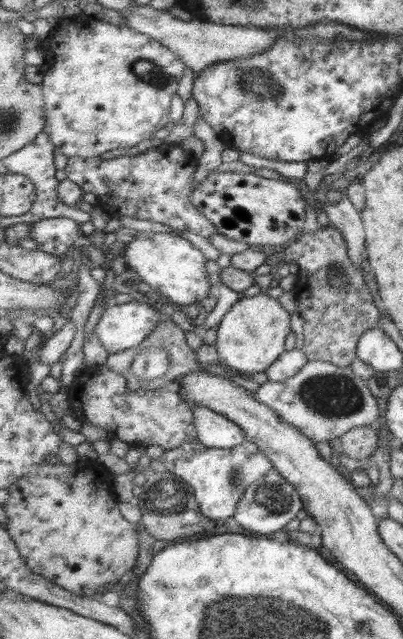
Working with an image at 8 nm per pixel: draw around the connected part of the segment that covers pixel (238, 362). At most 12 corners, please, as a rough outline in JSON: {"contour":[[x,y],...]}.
{"contour":[[266,294],[226,313],[225,367],[265,373],[286,352],[290,313]]}

